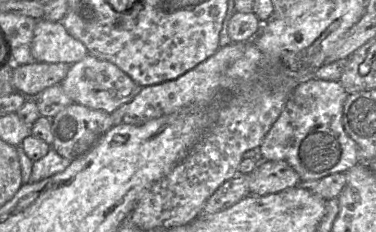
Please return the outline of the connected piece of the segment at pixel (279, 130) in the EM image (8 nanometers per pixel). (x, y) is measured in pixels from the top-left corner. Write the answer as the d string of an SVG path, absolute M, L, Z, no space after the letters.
M311 78L301 82L290 94L281 114L259 146L262 161L287 162L298 173L300 185L310 185L330 174L345 173L358 164L357 144L343 126L344 103L348 95L339 81Z

